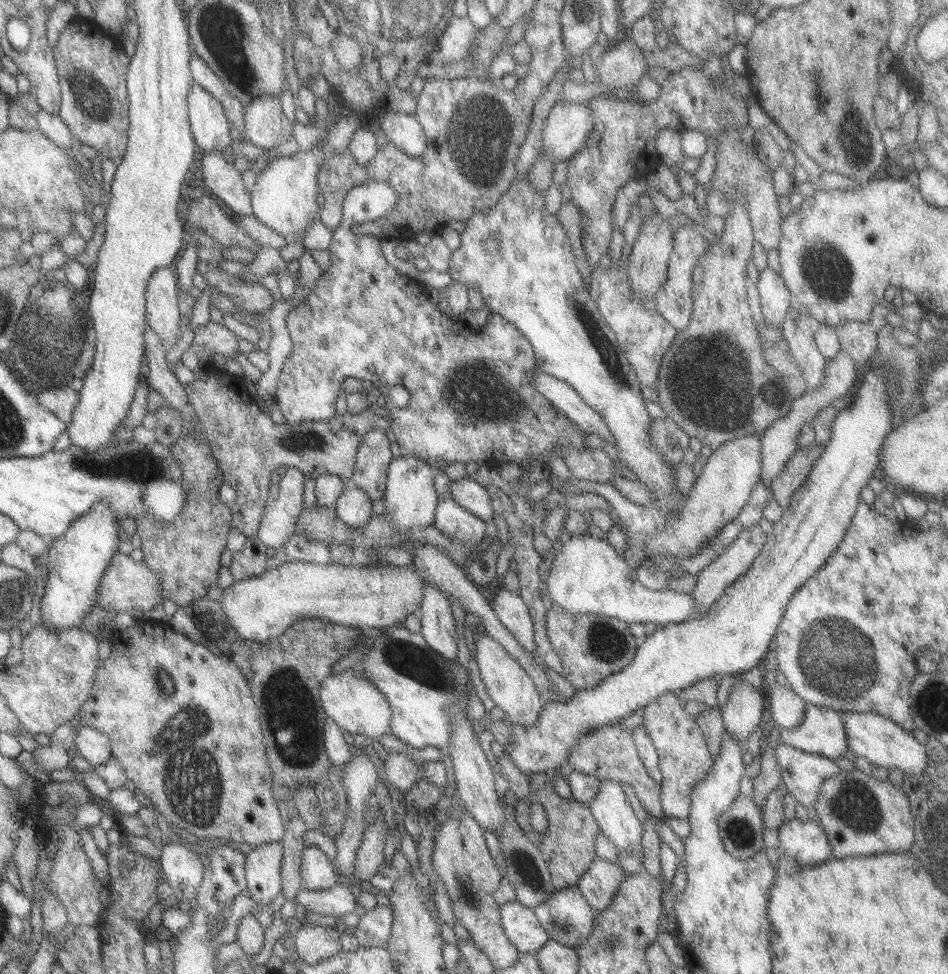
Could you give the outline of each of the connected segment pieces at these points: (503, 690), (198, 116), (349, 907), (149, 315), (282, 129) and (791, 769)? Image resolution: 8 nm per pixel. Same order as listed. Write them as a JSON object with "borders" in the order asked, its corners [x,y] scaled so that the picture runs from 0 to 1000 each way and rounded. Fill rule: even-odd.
{"borders":[[[[500,646],[502,656],[502,680],[504,681],[513,710],[533,733],[539,743],[561,745],[566,742],[576,721],[570,715],[560,694],[546,682],[518,653],[508,647]]],[[[203,85],[197,94],[199,128],[205,147],[213,156],[236,156],[245,150],[243,127],[234,108],[218,92]]],[[[358,907],[342,915],[325,915],[320,913],[312,921],[312,926],[321,930],[325,936],[333,936],[340,940],[360,941],[374,936],[378,931],[376,921],[370,912]]],[[[184,274],[166,275],[157,285],[153,300],[155,335],[169,347],[175,357],[186,357],[192,347],[192,326],[189,319],[189,292]]],[[[274,98],[266,102],[256,115],[261,146],[278,154],[299,148],[308,141],[309,127],[297,114],[295,100]]],[[[827,763],[820,766],[819,776],[822,791],[828,797],[830,813],[834,814],[841,825],[849,829],[853,842],[861,843],[859,828],[865,808],[872,799],[878,799],[887,790],[882,781],[840,770]]]]}

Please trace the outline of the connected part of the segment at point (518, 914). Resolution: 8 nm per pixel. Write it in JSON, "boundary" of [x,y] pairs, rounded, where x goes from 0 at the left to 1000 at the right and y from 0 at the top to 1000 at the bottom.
{"boundary":[[[545,925],[526,931],[528,950],[536,965],[547,978],[563,978],[579,966],[564,936]]]}

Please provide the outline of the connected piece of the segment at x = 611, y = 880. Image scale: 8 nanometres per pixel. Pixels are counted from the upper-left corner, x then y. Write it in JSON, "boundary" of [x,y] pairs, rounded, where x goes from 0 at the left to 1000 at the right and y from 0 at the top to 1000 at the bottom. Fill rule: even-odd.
{"boundary":[[[629,880],[608,910],[624,934],[632,937],[646,928],[660,901],[662,897],[658,896],[652,883],[642,885]]]}

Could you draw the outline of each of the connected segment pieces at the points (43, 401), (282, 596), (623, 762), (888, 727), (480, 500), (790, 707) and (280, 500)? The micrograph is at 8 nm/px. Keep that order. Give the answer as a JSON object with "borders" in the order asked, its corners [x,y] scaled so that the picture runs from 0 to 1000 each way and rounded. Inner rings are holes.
{"borders":[[[[74,395],[51,396],[51,400],[46,398],[46,401],[41,401],[38,409],[46,420],[68,433],[69,439],[72,438],[72,433],[76,432],[78,418],[82,414],[82,403]]],[[[316,575],[302,576],[292,583],[282,585],[278,589],[257,595],[247,597],[235,606],[233,618],[238,642],[250,649],[250,654],[257,659],[283,659],[299,652],[313,638],[326,633],[338,634],[354,642],[374,644],[380,647],[405,647],[426,641],[432,630],[441,628],[445,620],[448,595],[435,581],[417,582],[370,582],[357,578],[331,579]]],[[[652,743],[631,746],[627,752],[619,752],[608,759],[599,771],[593,790],[619,795],[633,801],[650,801],[665,805],[686,840],[703,841],[697,826],[697,807],[682,794],[673,776],[666,752]]],[[[886,731],[895,768],[905,778],[916,780],[923,789],[945,789],[954,795],[970,795],[978,787],[978,768],[962,752],[923,731]]],[[[493,491],[477,494],[473,507],[489,524],[497,526],[511,536],[522,531],[514,501],[508,500],[502,493]]],[[[824,700],[819,701],[814,713],[808,714],[808,718],[820,748],[840,747],[848,739],[851,723],[834,707],[832,701],[829,700],[828,705]]],[[[312,480],[302,482],[293,495],[291,514],[281,516],[270,551],[282,562],[294,563],[311,547],[312,537],[322,523],[320,506],[325,491]]]]}

